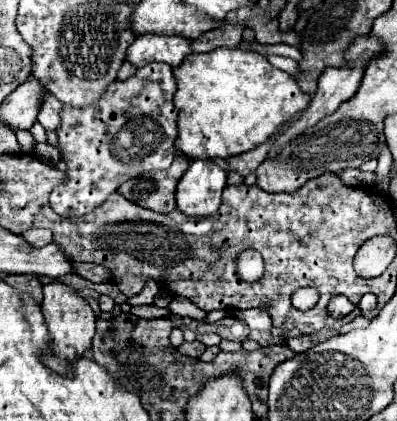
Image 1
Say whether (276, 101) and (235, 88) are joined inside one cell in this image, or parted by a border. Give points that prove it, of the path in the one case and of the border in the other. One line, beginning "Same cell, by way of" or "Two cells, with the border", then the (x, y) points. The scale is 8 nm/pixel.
Same cell, by way of (250, 105)

